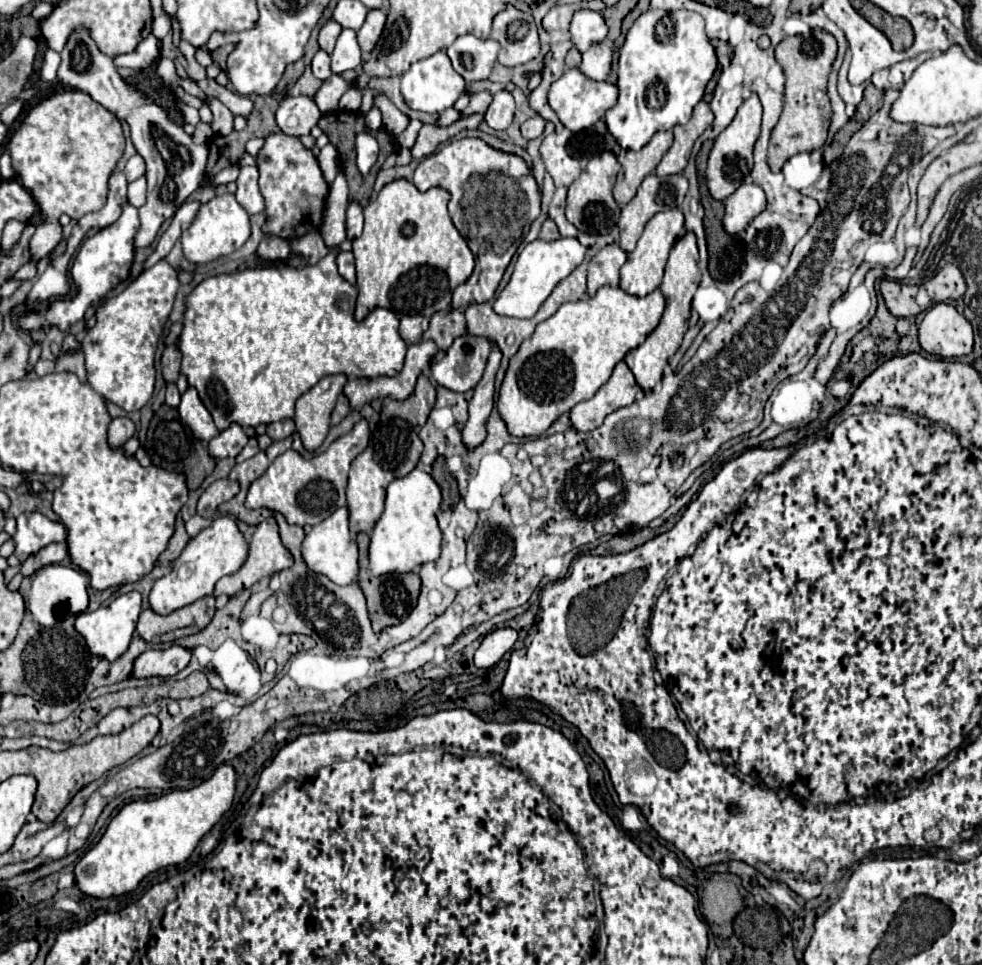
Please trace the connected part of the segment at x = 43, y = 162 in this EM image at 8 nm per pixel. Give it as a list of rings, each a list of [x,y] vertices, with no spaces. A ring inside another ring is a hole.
[[[63,90],[51,94],[41,104],[29,110],[21,126],[9,138],[9,154],[17,180],[33,194],[35,202],[39,204],[45,216],[43,226],[57,226],[57,232],[61,228],[57,222],[61,214],[87,214],[105,206],[105,198],[109,192],[109,176],[121,160],[123,150],[125,138],[117,118],[81,90]]]

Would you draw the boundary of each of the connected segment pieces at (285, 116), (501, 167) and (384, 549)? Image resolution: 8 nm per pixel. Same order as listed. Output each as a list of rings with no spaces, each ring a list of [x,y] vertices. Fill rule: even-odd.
[[[309,96],[285,98],[277,108],[277,126],[283,134],[307,136],[309,130],[319,122],[321,112]]]
[[[463,138],[447,144],[437,154],[425,158],[413,176],[413,184],[417,190],[421,188],[447,188],[451,192],[449,214],[453,218],[455,228],[467,240],[473,256],[475,270],[471,278],[457,286],[453,292],[451,308],[457,310],[461,306],[485,304],[493,298],[505,268],[509,266],[513,254],[521,244],[521,236],[529,232],[531,222],[539,216],[541,194],[535,178],[527,170],[525,162],[517,156],[509,156],[503,152],[495,152],[485,142],[477,138]],[[471,144],[481,144],[479,152],[471,152]],[[503,174],[503,176],[489,176]]]
[[[415,468],[411,470],[405,478],[397,478],[393,480],[389,486],[387,486],[387,498],[385,498],[385,512],[381,514],[381,518],[377,520],[375,528],[370,535],[369,544],[369,566],[371,566],[371,572],[375,576],[381,576],[381,574],[391,574],[391,572],[411,572],[415,570],[417,566],[425,564],[425,562],[433,562],[439,558],[439,552],[441,552],[441,528],[435,514],[440,510],[441,504],[441,490],[435,480],[423,472],[421,468]]]

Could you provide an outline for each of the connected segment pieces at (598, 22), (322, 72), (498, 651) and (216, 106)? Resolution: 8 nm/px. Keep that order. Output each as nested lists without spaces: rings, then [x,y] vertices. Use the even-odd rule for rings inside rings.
[[[579,10],[571,20],[571,42],[579,52],[585,52],[593,44],[601,44],[607,38],[607,24],[603,14],[593,10]]]
[[[319,50],[311,62],[311,70],[313,70],[313,76],[319,78],[319,80],[327,80],[333,72],[329,68],[329,54]]]
[[[501,628],[487,634],[481,642],[481,646],[475,652],[475,666],[477,668],[491,668],[495,666],[505,652],[511,650],[511,646],[517,642],[517,632],[513,628]]]
[[[213,98],[209,102],[209,108],[213,112],[213,122],[211,122],[213,134],[231,134],[233,132],[233,114],[219,100],[213,100]]]

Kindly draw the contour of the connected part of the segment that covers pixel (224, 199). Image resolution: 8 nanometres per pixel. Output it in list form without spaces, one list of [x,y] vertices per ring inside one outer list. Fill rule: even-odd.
[[[221,194],[209,200],[207,204],[201,206],[195,222],[183,232],[181,244],[183,244],[183,256],[191,264],[209,264],[221,256],[227,256],[241,248],[245,240],[249,238],[251,228],[249,228],[249,214],[245,208],[235,200],[233,194]]]

